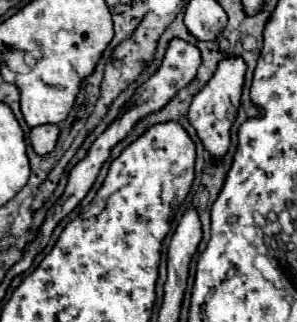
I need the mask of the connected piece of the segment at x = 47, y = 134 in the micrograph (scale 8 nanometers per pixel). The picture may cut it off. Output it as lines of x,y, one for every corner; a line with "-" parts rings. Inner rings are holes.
45,124
45,126
35,126
31,130
31,146
39,156
49,154
55,148
55,142
59,138
59,126
55,124

